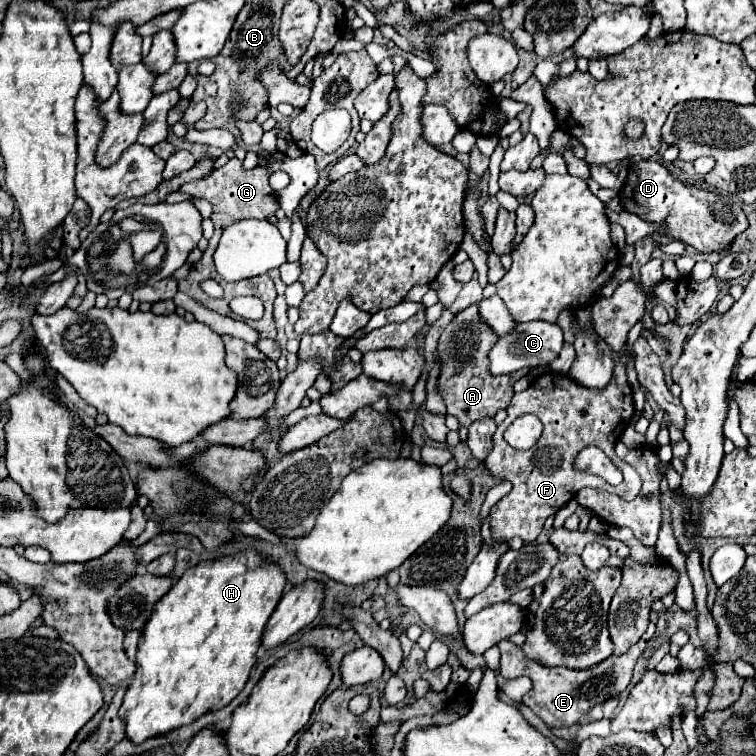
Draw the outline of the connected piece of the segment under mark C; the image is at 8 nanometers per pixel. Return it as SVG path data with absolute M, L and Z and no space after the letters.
M531 321L531 323L519 323L511 333L505 333L497 339L497 343L491 347L489 353L489 363L491 363L491 373L493 375L503 375L503 373L513 373L519 369L539 369L539 367L549 367L555 357L559 357L559 351L563 347L563 329L557 323L547 323L547 321Z

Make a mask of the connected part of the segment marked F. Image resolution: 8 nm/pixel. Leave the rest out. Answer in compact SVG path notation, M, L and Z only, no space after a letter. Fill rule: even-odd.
M615 363L613 379L599 393L583 385L577 385L575 381L569 379L569 375L547 371L539 375L523 393L513 395L511 405L507 407L507 419L497 427L493 451L485 459L485 465L493 475L499 475L513 483L513 491L493 507L493 515L491 515L493 537L499 537L499 539L521 537L527 543L535 541L543 531L545 519L549 515L555 515L583 487L603 489L607 493L619 495L625 501L635 499L641 491L641 477L631 465L627 465L615 455L615 443L619 441L623 429L631 423L633 415L635 415L633 395L625 379L625 367L621 363ZM525 413L533 413L535 417L539 417L539 421L543 423L543 435L531 449L519 451L519 449L513 449L503 439L503 433L513 423L513 419ZM589 445L603 449L607 457L623 471L621 485L613 487L613 485L607 485L603 479L597 479L589 473L573 469L575 455Z

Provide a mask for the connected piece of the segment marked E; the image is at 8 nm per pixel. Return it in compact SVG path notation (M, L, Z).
M651 623L649 629L645 631L645 635L627 653L611 655L603 663L593 665L591 669L575 669L575 671L567 669L567 667L543 667L537 661L531 661L519 645L515 645L509 639L503 639L497 643L497 647L501 651L501 675L505 679L513 679L513 677L521 677L521 675L531 677L533 689L529 691L529 695L523 697L523 703L529 705L533 709L533 713L539 715L549 727L571 727L579 721L581 715L585 715L587 711L591 711L597 705L603 705L607 699L617 697L619 693L623 693L627 689L631 675L633 675L633 667L635 667L637 659L641 657L641 653L645 651L653 633L655 633L655 625Z

